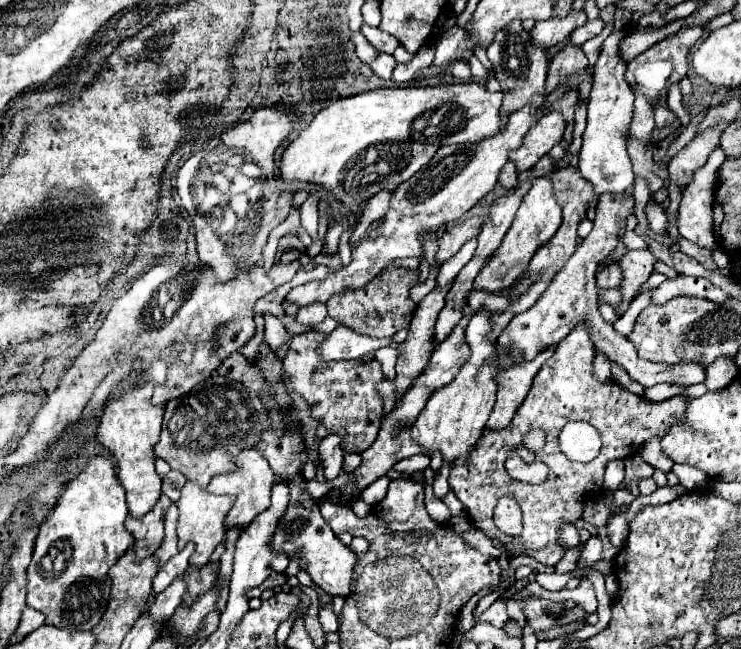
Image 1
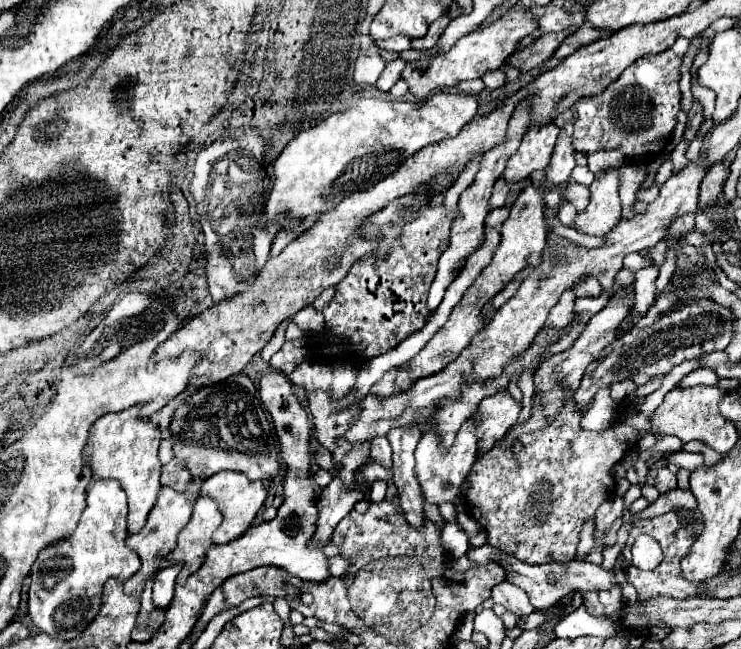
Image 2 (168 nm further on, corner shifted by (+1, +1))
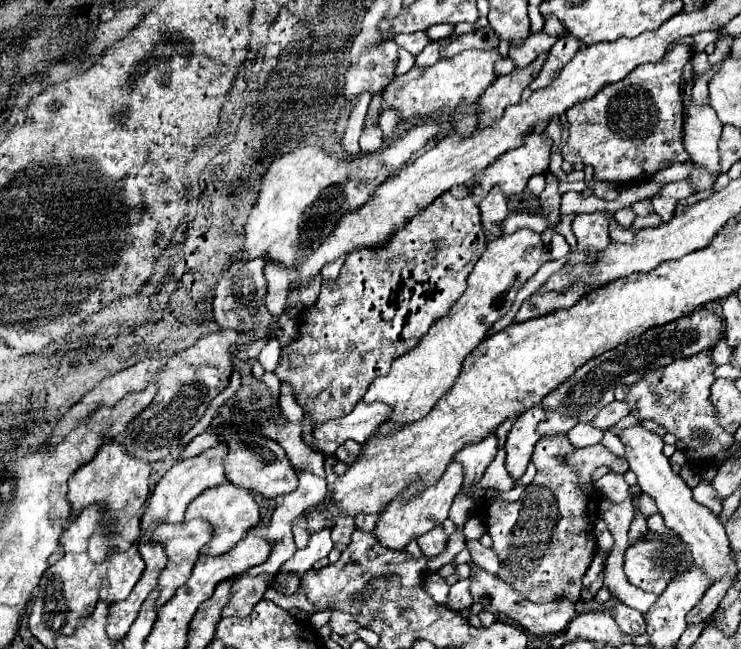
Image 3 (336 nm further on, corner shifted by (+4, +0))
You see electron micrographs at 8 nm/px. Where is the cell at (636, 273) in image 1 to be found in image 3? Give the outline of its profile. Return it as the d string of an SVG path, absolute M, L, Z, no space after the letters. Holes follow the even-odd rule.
M539 402L531 408L527 408L517 418L511 432L507 434L507 442L505 442L507 462L505 462L505 468L513 476L513 480L519 480L523 476L523 472L529 464L529 458L531 458L533 446L541 438L541 434L537 432L537 424L543 422L545 418L547 418L547 408Z

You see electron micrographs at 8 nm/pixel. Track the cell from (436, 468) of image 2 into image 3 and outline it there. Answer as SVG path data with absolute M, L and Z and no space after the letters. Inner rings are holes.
M451 462L445 470L445 474L437 480L437 484L425 488L423 492L419 494L401 494L397 496L385 512L379 514L379 520L377 520L377 526L375 526L375 534L379 536L379 542L387 548L393 548L393 550L403 550L405 544L409 542L409 538L415 538L423 532L427 532L431 526L435 524L443 524L443 520L447 518L449 514L449 508L451 508L451 502L455 498L455 494L461 490L463 486L463 468L459 462Z

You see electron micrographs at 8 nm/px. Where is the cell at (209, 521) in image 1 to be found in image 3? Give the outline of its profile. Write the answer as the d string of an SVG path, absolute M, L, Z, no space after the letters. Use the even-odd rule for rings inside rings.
M195 518L195 520L189 520L189 522L181 522L177 526L159 526L155 532L153 532L153 540L159 540L165 548L165 554L169 558L167 566L163 568L161 576L159 576L159 588L161 588L161 594L159 594L159 600L157 604L163 606L167 600L173 598L175 590L185 584L193 572L193 566L195 566L195 560L199 558L199 550L207 544L207 540L211 540L213 536L213 526L207 524L207 520L203 518Z

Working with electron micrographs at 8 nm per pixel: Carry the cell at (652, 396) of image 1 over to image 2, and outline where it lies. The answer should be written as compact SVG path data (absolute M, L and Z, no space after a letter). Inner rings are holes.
M702 367L702 369L698 369L698 371L688 373L688 375L680 381L680 385L686 385L686 387L692 387L692 385L716 385L718 381L720 381L720 379L718 379L718 375L716 375L712 369Z

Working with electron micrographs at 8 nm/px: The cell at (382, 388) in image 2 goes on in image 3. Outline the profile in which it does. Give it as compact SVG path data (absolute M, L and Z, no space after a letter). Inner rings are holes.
M519 228L509 236L499 236L489 242L487 250L467 278L465 294L455 302L451 312L445 318L439 318L411 352L393 360L387 376L371 382L365 400L379 400L391 404L393 408L391 420L387 420L379 432L391 432L395 424L407 424L423 418L455 384L465 358L479 346L481 340L485 340L493 322L509 312L519 288L539 270L543 262L563 258L569 251L570 245L564 236L557 233L552 240L551 251L545 252L541 236L529 228Z

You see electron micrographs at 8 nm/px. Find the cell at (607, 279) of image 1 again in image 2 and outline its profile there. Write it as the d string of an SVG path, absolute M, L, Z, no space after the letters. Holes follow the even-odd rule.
M586 277L586 279L582 279L582 281L574 287L576 299L582 299L582 297L598 297L600 293L602 293L602 285L598 283L596 277Z

